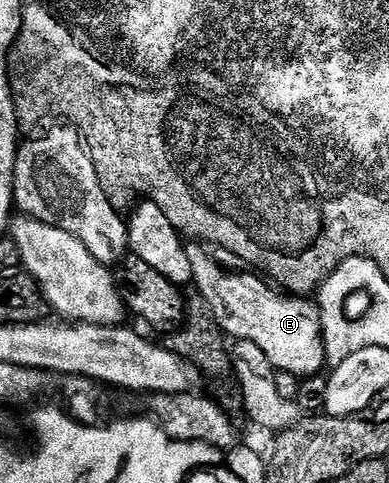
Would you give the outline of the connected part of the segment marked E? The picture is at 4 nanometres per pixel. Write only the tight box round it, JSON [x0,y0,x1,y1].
[188,244,326,380]

